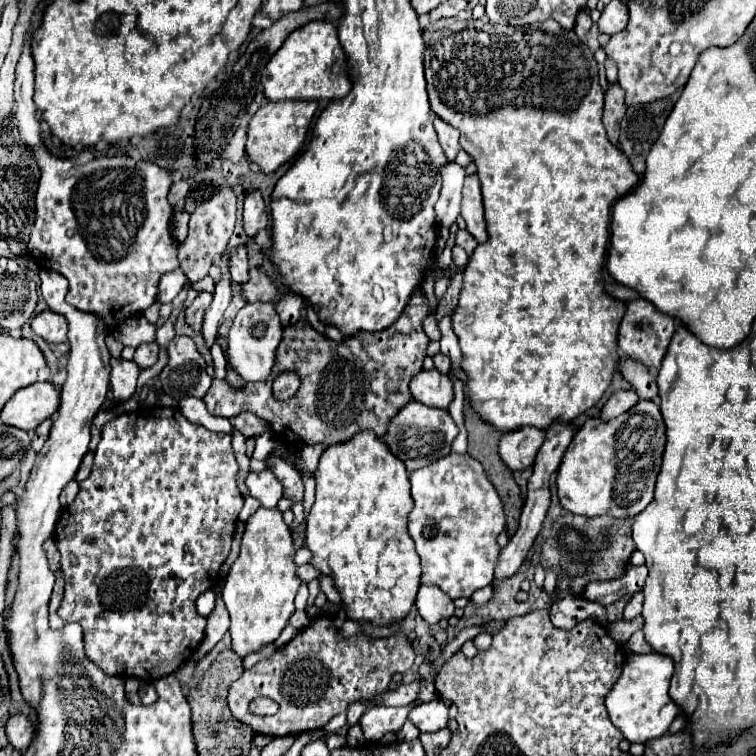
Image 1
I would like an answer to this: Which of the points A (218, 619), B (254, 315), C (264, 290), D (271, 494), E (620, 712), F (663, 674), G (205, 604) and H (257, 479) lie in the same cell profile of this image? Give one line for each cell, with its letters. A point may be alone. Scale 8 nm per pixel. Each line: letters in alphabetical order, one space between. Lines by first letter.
A
B
C
D H
E F
G

